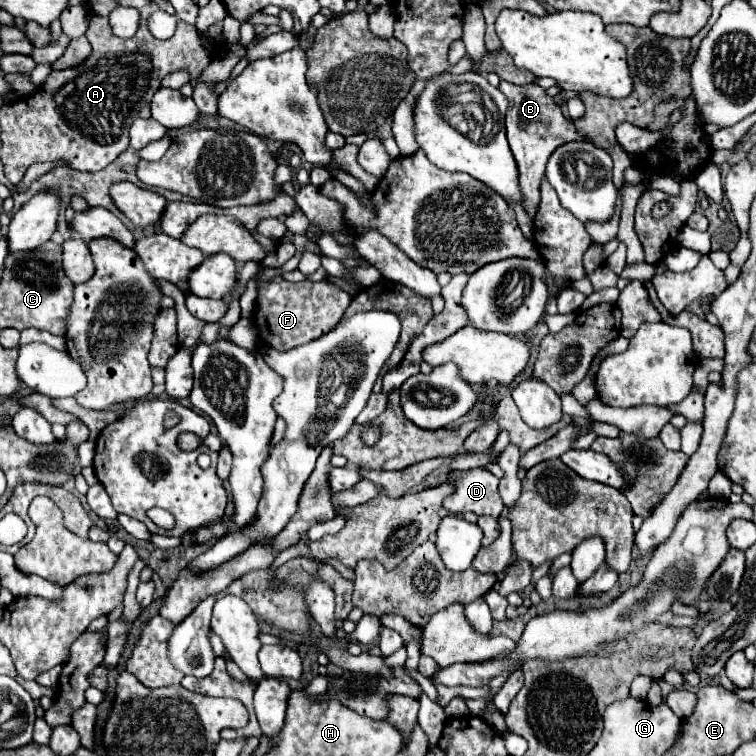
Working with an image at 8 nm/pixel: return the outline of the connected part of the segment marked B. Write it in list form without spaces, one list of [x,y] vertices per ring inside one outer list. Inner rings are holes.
[[[501,80],[499,90],[507,96],[509,100],[509,110],[507,110],[507,140],[513,152],[513,158],[517,162],[519,170],[519,188],[523,194],[523,206],[529,218],[533,220],[539,204],[539,186],[541,178],[545,174],[545,166],[549,156],[557,146],[563,146],[567,142],[589,142],[585,136],[577,134],[575,124],[567,120],[559,108],[559,104],[547,96],[543,88],[521,88],[511,82]]]

